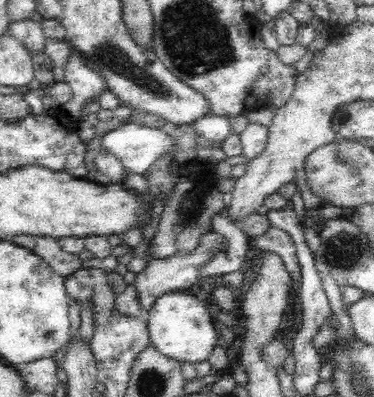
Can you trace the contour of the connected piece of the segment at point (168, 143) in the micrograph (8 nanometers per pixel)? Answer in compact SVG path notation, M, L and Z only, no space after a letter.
M126 123L114 130L110 130L102 137L101 150L111 152L113 156L123 162L125 169L129 172L143 174L163 153L170 151L177 155L179 147L177 141L164 133L159 128L140 126L139 124Z

